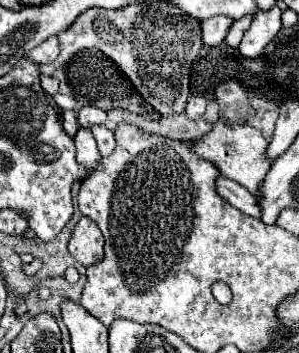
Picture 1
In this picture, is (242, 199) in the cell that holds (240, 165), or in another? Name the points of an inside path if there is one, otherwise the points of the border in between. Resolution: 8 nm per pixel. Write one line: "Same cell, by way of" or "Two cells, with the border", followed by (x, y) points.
Two cells, with the border (222, 176), (228, 177), (229, 179), (236, 181), (237, 183), (239, 183), (239, 185), (246, 187), (251, 193), (253, 193), (253, 195), (259, 197)

